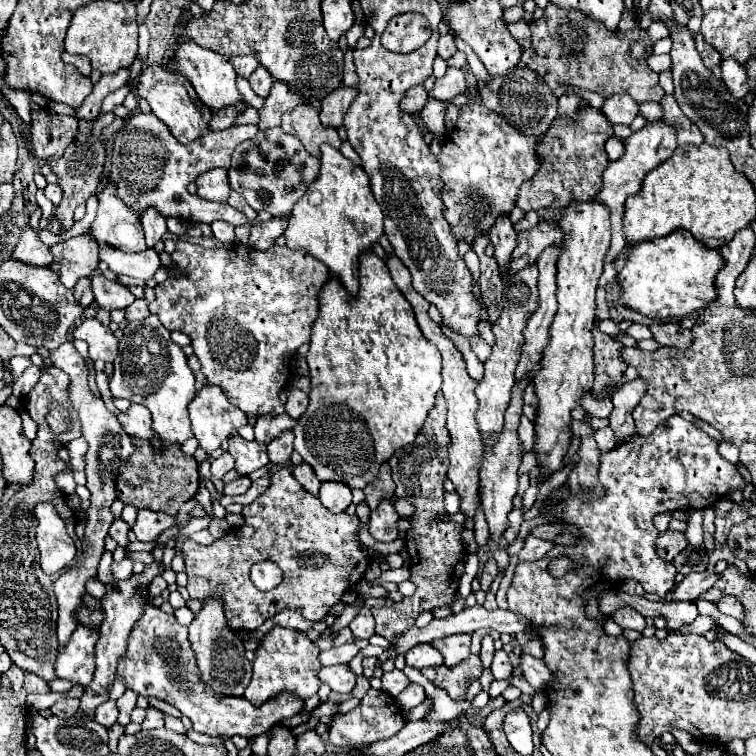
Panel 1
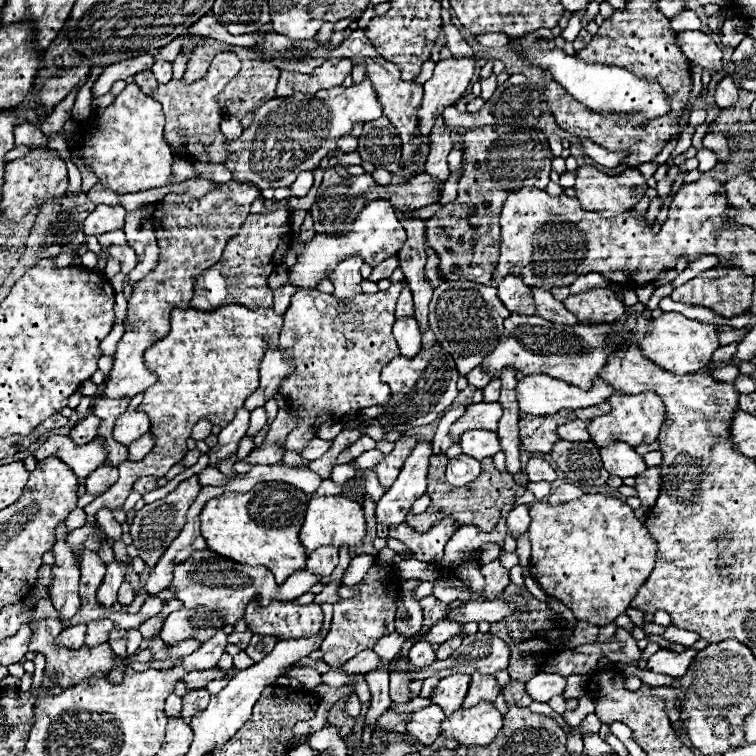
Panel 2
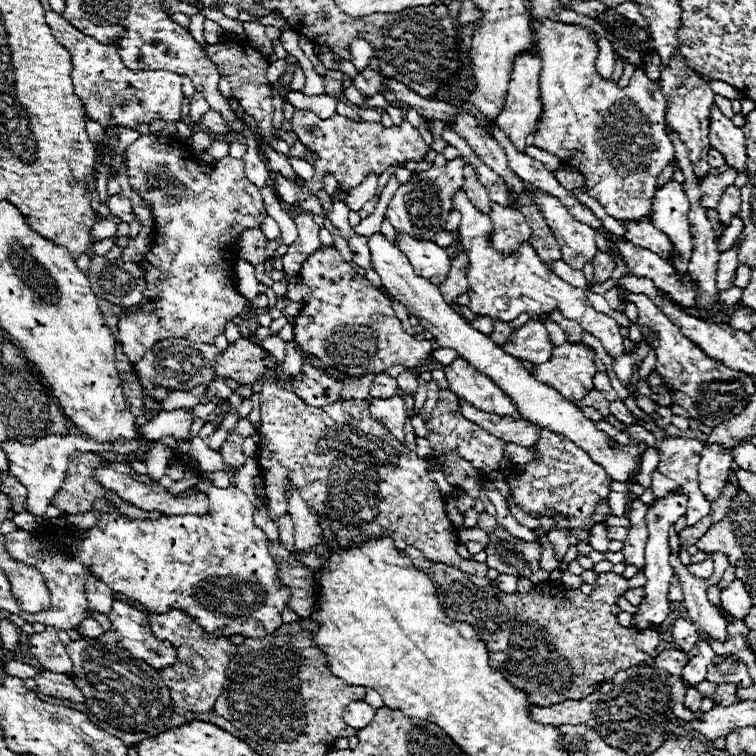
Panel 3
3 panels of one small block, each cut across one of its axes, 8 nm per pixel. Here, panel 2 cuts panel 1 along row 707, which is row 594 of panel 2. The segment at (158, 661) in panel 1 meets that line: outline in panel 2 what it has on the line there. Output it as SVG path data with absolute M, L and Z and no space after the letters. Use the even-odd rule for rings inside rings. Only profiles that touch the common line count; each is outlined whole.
M196 550L190 558L174 566L174 578L168 586L168 590L174 590L176 600L182 602L186 608L196 608L196 606L206 606L222 612L222 618L226 624L234 624L242 620L244 608L250 600L256 598L256 594L262 596L262 602L268 604L270 600L294 600L302 594L306 594L314 584L320 582L320 578L308 570L296 570L294 574L288 576L288 580L280 586L276 586L274 576L268 568L264 566L242 566L238 562L232 562L212 550Z

